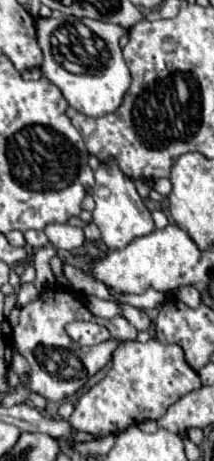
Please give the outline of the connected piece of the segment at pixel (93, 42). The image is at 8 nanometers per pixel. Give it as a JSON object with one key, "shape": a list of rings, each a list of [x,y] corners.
{"shape":[[[38,18],[38,44],[44,52],[40,66],[42,74],[56,84],[68,104],[86,116],[106,116],[120,108],[124,94],[130,88],[130,70],[120,50],[120,38],[126,30],[118,24],[108,24],[92,18]]]}

